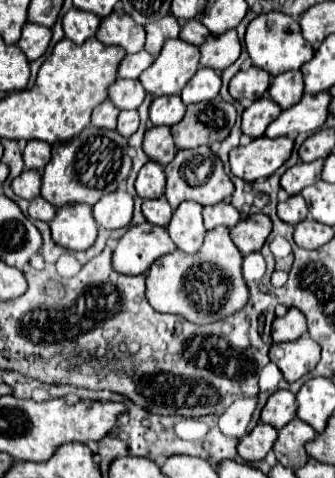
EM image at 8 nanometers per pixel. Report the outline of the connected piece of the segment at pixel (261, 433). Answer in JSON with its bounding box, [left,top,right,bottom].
[238,422,278,462]

